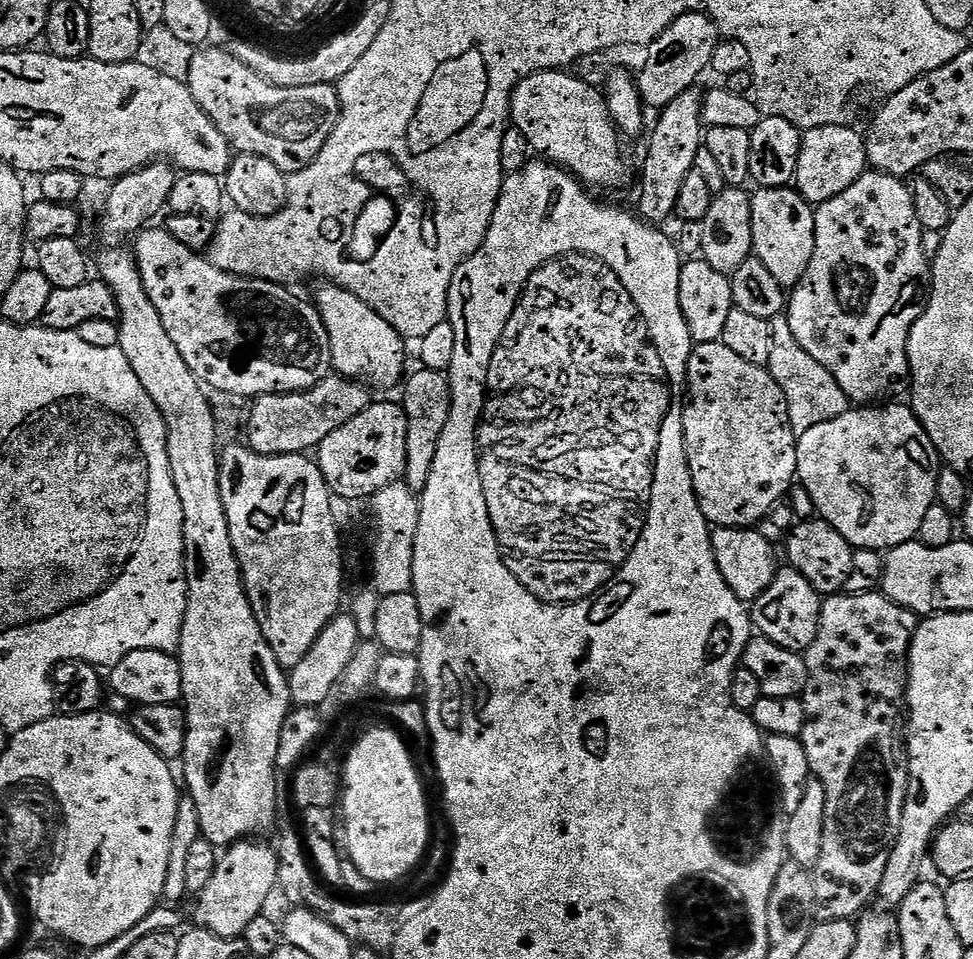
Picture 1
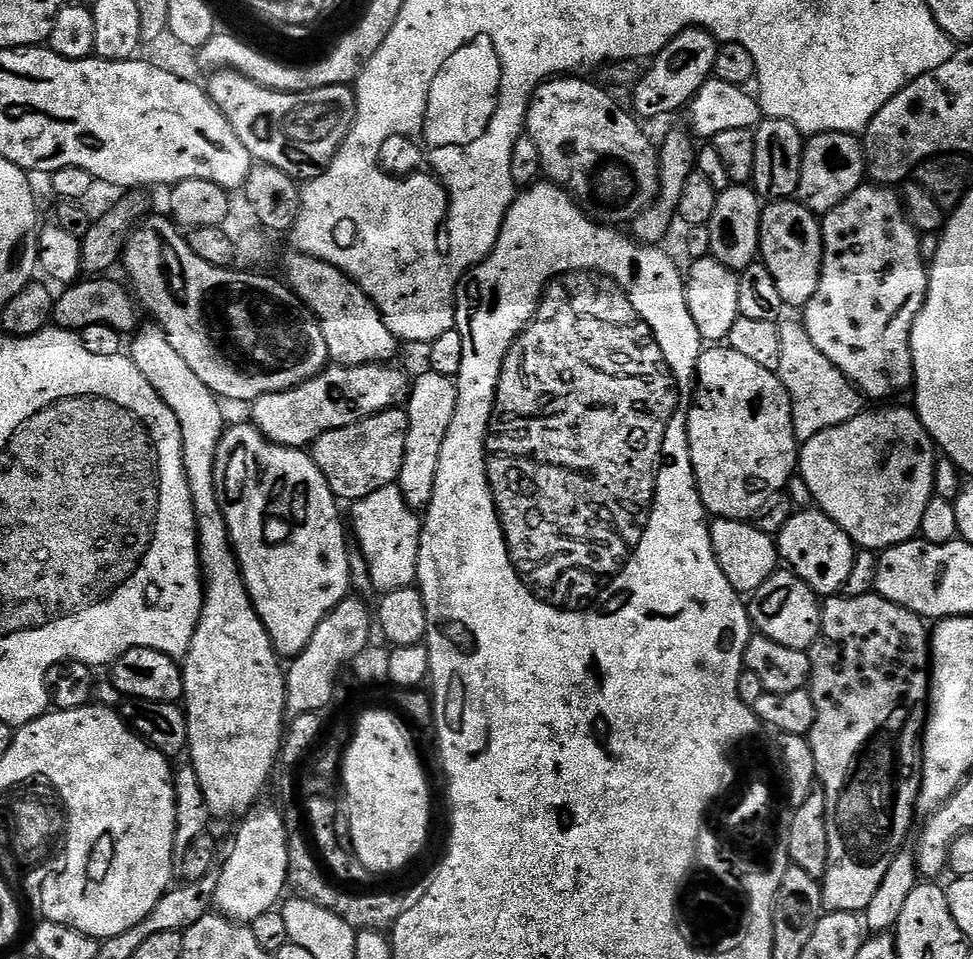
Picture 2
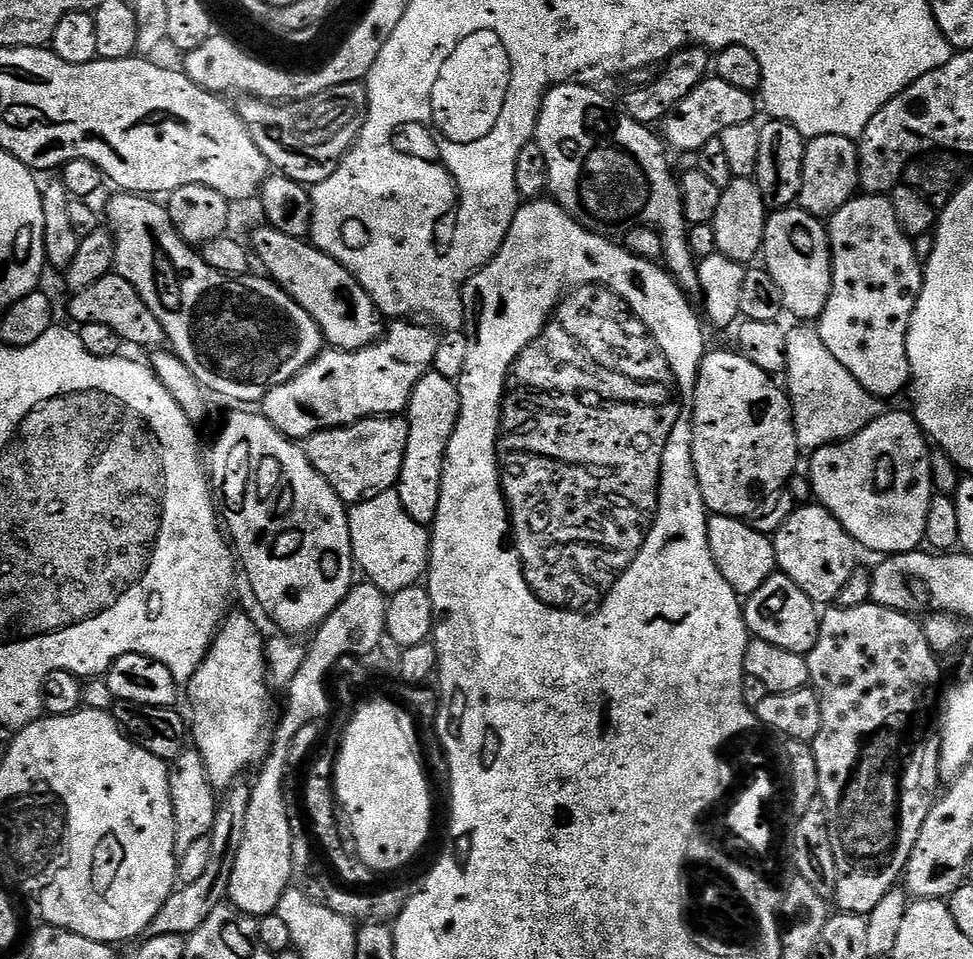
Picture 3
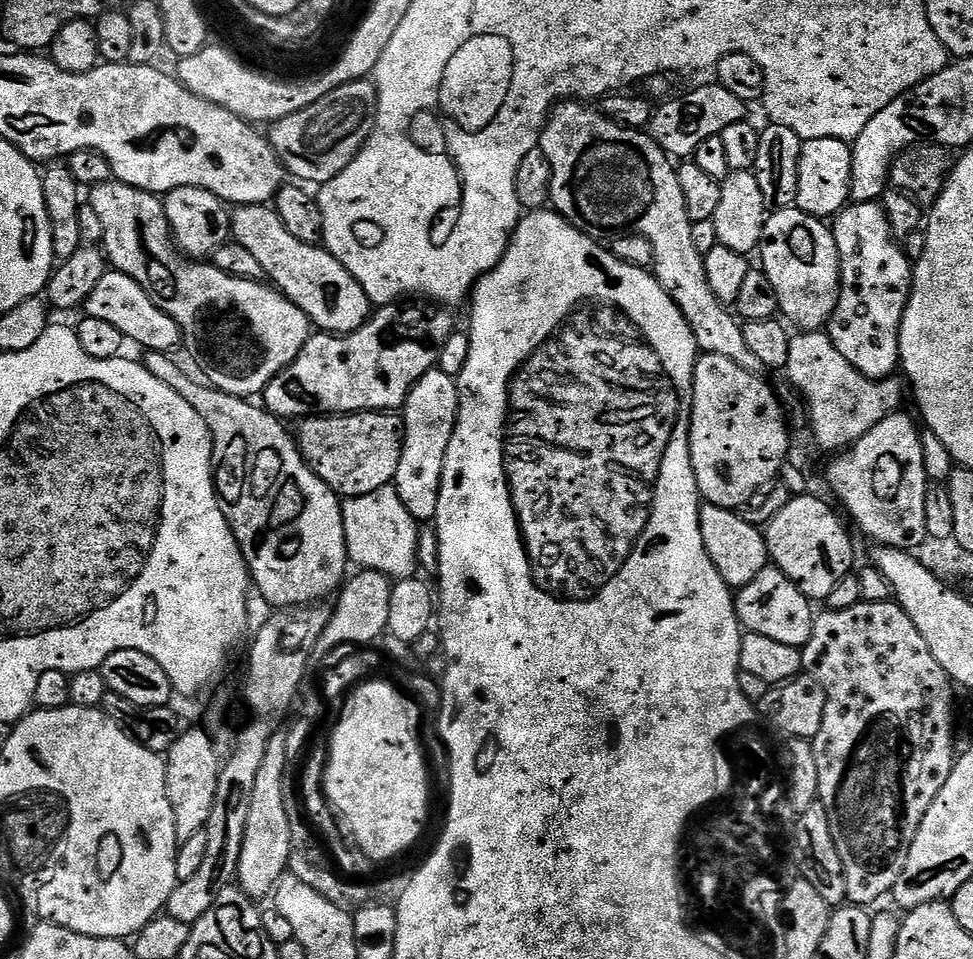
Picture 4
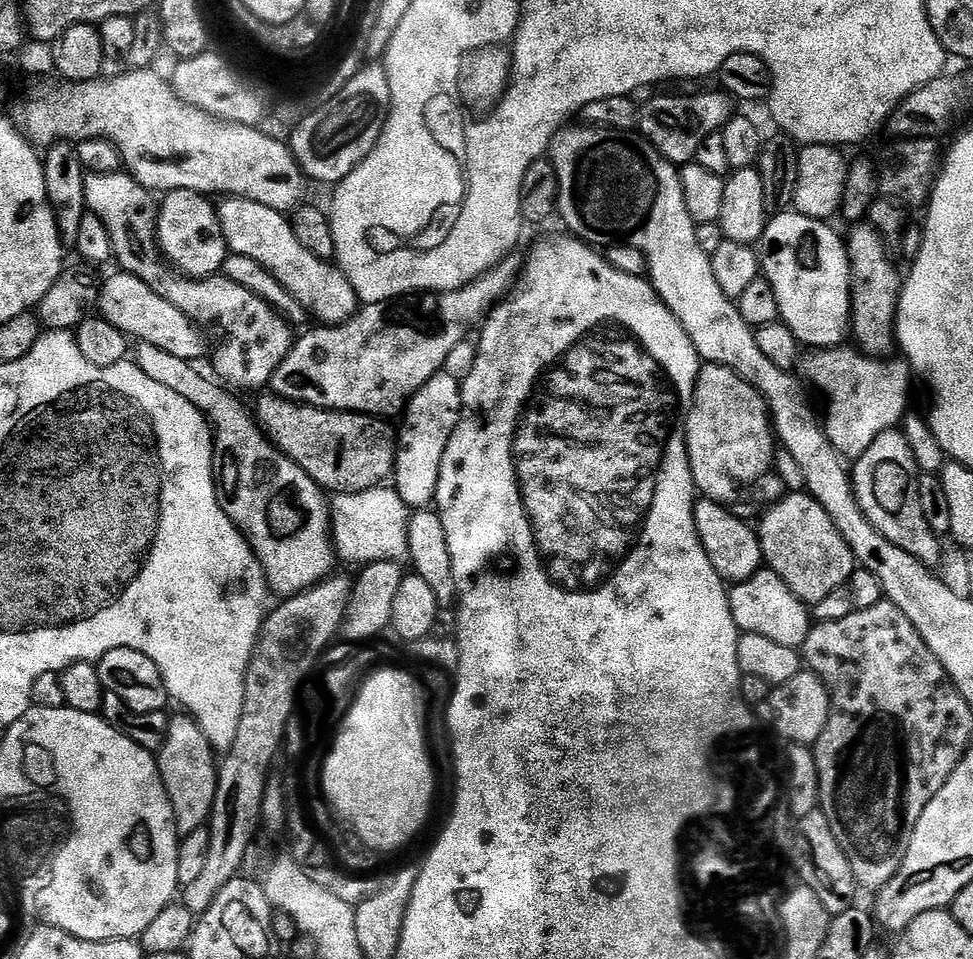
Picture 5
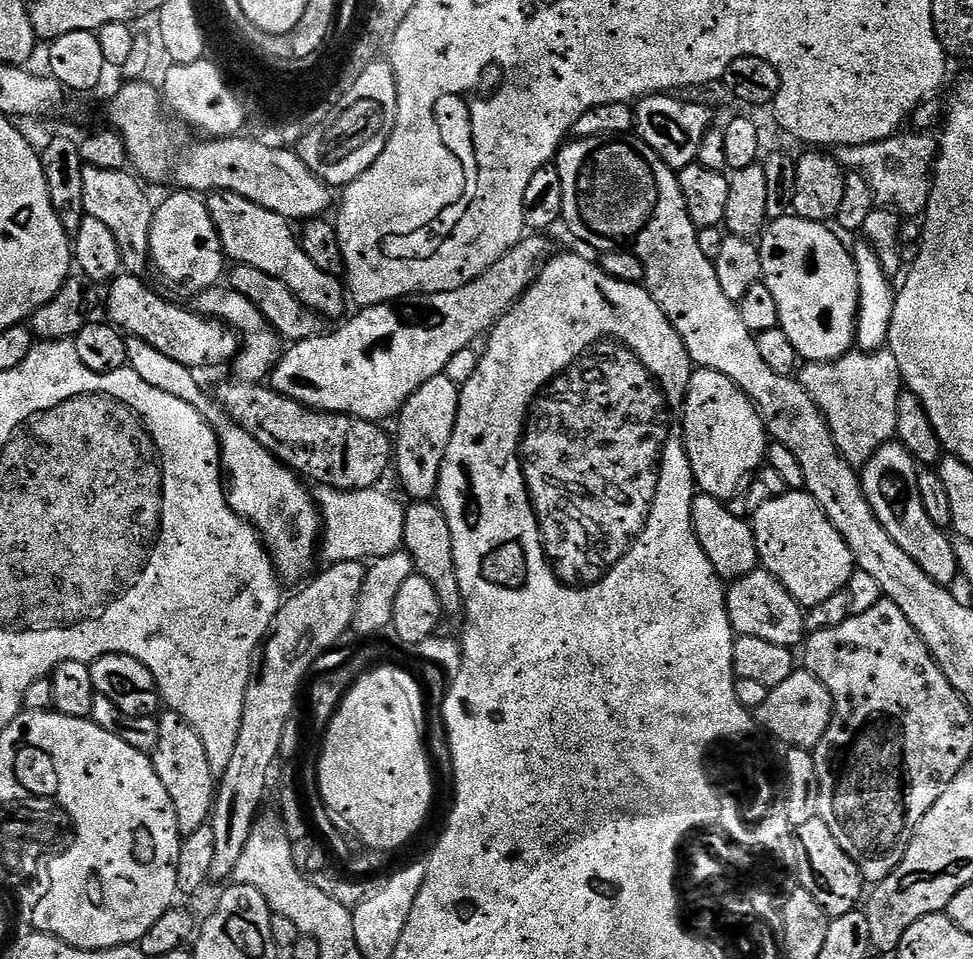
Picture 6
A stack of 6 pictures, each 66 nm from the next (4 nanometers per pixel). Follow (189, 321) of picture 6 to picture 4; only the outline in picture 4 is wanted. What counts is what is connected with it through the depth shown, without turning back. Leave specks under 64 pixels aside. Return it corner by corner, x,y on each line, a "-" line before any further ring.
110,270
104,275
104,280
98,282
95,292
87,299
84,307
85,315
96,321
105,320
111,324
117,324
120,331
125,333
129,341
141,344
141,349
149,352
175,353
176,347
181,347
182,337
178,322
170,318
156,303
126,274

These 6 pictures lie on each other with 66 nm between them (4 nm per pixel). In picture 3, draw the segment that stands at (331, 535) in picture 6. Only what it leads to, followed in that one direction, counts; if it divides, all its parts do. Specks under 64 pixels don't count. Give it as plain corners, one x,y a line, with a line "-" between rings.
395,490
383,492
348,508
350,546
357,569
365,572
371,583
386,594
415,588
425,579
428,570
430,532
425,525
414,522
402,506

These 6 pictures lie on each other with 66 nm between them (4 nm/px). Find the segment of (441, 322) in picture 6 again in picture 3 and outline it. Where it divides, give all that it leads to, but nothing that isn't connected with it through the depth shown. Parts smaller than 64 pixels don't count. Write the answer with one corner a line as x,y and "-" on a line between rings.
396,318
389,324
392,325
389,328
387,325
382,338
374,344
367,344
365,348
346,350
325,347
301,372
294,374
294,378
274,386
264,395
262,414
289,440
304,442
324,428
344,428
367,416
395,416
403,413
407,409
408,399
412,397
414,386
432,368
438,336
427,328
427,323
413,322
408,318

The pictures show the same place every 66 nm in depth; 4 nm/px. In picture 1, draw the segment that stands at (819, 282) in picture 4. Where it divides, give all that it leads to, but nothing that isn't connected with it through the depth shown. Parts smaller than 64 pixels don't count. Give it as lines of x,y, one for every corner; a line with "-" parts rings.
757,187
751,193
752,198
752,251
755,259
761,260
778,278
780,285
785,290
791,290
799,284
800,279
806,274
810,266
810,258
814,258
816,249
816,213
813,205
809,204
795,187
786,188
761,188

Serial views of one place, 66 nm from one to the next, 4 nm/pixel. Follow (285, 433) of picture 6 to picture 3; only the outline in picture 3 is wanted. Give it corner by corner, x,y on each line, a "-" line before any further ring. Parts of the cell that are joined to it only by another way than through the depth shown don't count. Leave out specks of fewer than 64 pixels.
403,415
367,416
344,428
324,428
315,432
306,441
306,451
314,470
326,478
345,505
351,506
395,489
409,438
408,422

